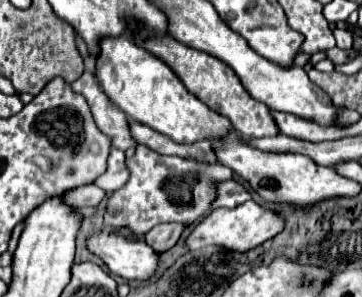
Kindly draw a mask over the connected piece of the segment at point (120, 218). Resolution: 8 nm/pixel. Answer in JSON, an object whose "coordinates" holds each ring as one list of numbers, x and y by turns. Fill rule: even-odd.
{"coordinates":[[137,146,135,154,125,160,125,166,129,170,129,180,109,196,103,222,113,228,129,228,135,236,145,236,161,222,179,222,185,226,199,224,199,220,211,212,211,204,217,198,215,182,233,178,233,170,221,162,211,164,183,160,179,156,161,156,145,146]]}

